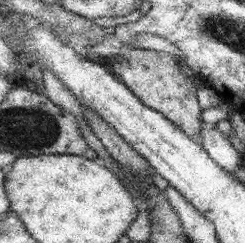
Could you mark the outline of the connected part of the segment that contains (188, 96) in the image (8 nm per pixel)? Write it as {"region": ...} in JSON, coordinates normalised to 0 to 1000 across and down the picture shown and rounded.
{"region":[[[502,193],[494,218],[494,251],[457,267],[465,309],[531,358],[551,391],[571,395],[608,440],[637,444],[686,477],[722,523],[759,539],[804,584],[820,584],[824,523],[845,510],[820,494],[829,449],[808,412],[804,350],[739,292],[722,235],[665,210],[539,193]]]}

